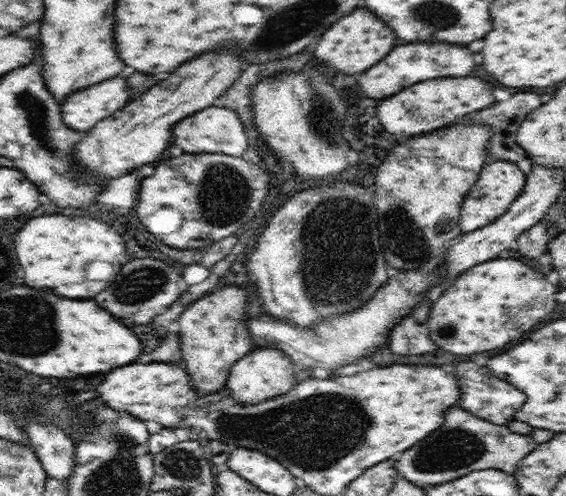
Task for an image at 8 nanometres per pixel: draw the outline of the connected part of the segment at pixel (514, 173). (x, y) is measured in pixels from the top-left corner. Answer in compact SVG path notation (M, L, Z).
M489 160L482 166L478 181L470 188L460 208L460 225L464 233L476 231L490 225L495 219L506 214L506 210L523 192L527 175L518 164L508 160Z

